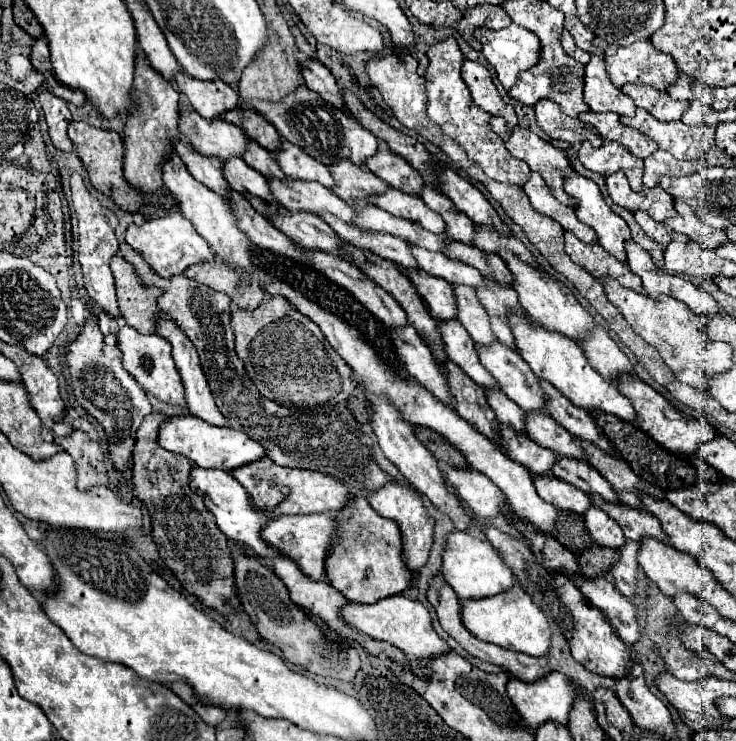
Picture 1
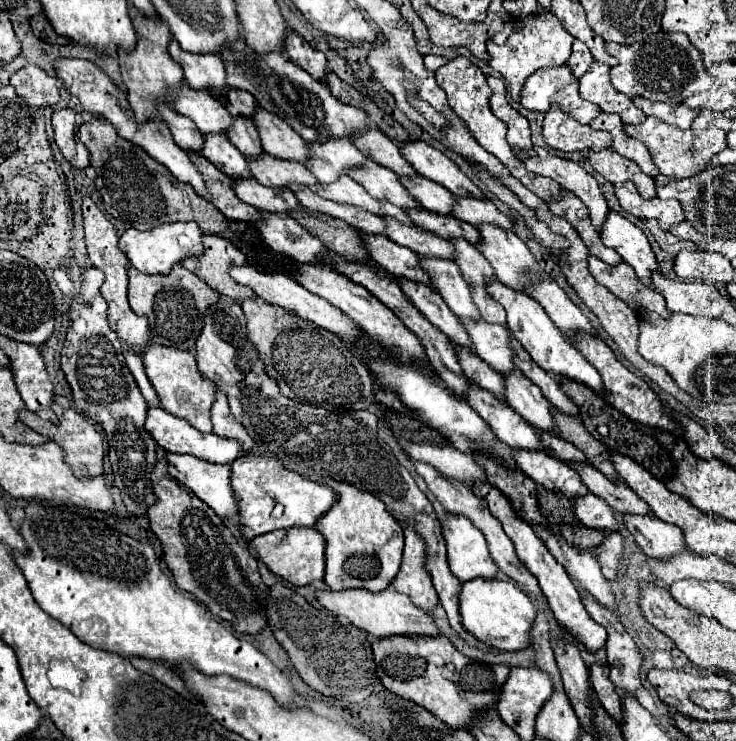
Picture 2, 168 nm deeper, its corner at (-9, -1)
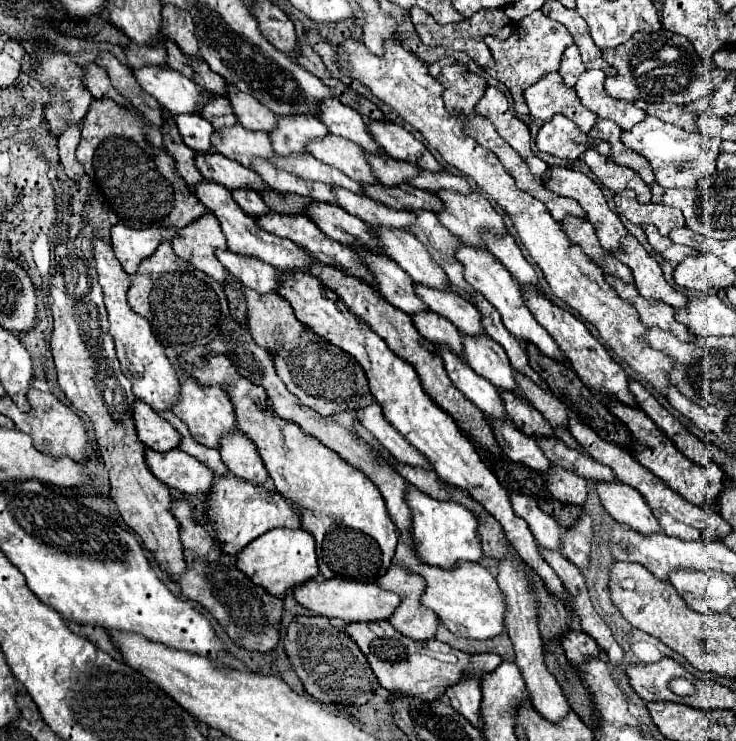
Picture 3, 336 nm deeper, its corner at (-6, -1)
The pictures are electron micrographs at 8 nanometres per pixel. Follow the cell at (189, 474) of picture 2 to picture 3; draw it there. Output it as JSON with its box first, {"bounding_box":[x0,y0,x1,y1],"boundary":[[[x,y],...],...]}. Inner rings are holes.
{"bounding_box":[146,449,214,495],"boundary":[[[172,449],[166,453],[146,451],[146,463],[150,471],[166,483],[170,489],[190,493],[190,495],[210,495],[214,471],[200,463],[196,457],[184,453],[182,449]]]}

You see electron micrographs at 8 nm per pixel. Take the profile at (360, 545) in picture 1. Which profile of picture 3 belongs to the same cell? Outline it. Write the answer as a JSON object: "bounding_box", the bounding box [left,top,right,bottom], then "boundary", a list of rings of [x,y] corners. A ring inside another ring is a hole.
{"bounding_box":[184,355,398,581],"boundary":[[[212,355],[202,367],[190,363],[184,369],[202,385],[220,385],[230,393],[238,427],[256,441],[258,453],[272,477],[276,491],[294,501],[302,513],[302,529],[314,535],[320,573],[324,579],[340,577],[348,581],[376,581],[386,573],[394,557],[398,535],[386,513],[386,503],[372,481],[344,463],[320,441],[304,435],[296,423],[288,423],[264,411],[264,391],[248,379],[240,379],[224,355]]]}

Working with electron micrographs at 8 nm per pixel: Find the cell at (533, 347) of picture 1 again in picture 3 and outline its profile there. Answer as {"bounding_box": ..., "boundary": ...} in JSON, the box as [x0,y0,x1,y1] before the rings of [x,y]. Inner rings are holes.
{"bounding_box":[458,243,566,361],"boundary":[[[460,243],[458,249],[458,261],[464,265],[464,279],[478,291],[484,295],[484,299],[488,299],[498,313],[502,315],[502,323],[504,327],[518,339],[524,343],[532,343],[536,347],[540,347],[540,353],[556,359],[556,361],[566,361],[564,351],[558,347],[558,343],[552,341],[552,337],[538,325],[538,321],[534,319],[534,315],[530,313],[530,309],[524,303],[524,297],[520,293],[520,285],[516,283],[516,279],[512,279],[512,275],[508,275],[508,269],[502,263],[496,263],[496,257],[488,251],[468,251],[468,247],[464,247],[464,243]]]}

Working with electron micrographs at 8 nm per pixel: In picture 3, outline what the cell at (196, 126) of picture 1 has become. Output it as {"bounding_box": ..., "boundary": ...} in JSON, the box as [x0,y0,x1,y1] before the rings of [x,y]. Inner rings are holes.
{"bounding_box":[134,67,208,117],"boundary":[[[144,67],[134,71],[140,87],[148,91],[172,117],[182,113],[200,113],[208,95],[188,77],[170,67]]]}

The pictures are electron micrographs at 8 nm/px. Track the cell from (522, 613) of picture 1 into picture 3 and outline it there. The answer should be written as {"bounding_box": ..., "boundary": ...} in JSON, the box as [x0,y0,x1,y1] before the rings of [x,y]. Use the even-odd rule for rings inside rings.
{"bounding_box":[410,563,504,641],"boundary":[[[416,563],[410,569],[412,573],[418,573],[426,579],[422,603],[430,607],[454,635],[484,641],[504,633],[504,591],[498,587],[488,569],[484,569],[480,563],[464,563],[464,567],[456,567],[456,571],[444,571],[442,567],[432,567],[424,563]]]}

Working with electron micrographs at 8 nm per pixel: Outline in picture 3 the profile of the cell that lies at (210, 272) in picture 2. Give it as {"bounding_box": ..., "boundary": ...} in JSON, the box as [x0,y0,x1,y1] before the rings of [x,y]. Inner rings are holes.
{"bounding_box":[172,213,228,285],"boundary":[[[208,213],[204,215],[204,219],[198,219],[196,223],[180,229],[178,235],[180,237],[172,241],[174,253],[180,259],[188,261],[192,267],[204,271],[220,285],[226,285],[228,273],[224,271],[224,267],[220,267],[220,261],[216,259],[216,249],[228,249],[218,219]]]}

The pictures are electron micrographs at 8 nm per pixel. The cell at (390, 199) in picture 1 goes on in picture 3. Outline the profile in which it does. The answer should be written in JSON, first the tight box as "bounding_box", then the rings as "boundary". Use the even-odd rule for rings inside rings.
{"bounding_box":[308,135,378,185],"boundary":[[[332,135],[328,139],[320,139],[320,143],[312,143],[308,151],[318,161],[340,169],[342,173],[346,173],[350,179],[356,179],[358,183],[366,183],[366,185],[378,183],[378,177],[372,171],[364,149],[348,139],[340,139]]]}

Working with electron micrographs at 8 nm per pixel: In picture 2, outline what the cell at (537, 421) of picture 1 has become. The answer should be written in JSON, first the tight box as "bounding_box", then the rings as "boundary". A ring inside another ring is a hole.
{"bounding_box":[503,369,555,431],"boundary":[[[519,369],[515,375],[503,375],[505,379],[505,401],[513,407],[527,423],[543,431],[555,431],[555,423],[549,413],[549,401],[543,397],[539,387],[531,383]]]}

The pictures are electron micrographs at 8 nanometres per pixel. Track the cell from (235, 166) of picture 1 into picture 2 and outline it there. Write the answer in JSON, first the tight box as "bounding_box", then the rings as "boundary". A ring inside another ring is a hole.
{"bounding_box":[203,135,251,179],"boundary":[[[203,135],[203,157],[233,179],[251,177],[245,157],[225,135]]]}

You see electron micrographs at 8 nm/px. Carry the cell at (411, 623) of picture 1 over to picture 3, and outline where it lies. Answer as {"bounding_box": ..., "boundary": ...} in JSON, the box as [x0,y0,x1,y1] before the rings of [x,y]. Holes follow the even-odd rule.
{"bounding_box":[294,579,400,623],"boundary":[[[310,579],[300,589],[294,589],[294,597],[300,605],[310,609],[316,615],[324,615],[328,619],[344,619],[346,623],[368,623],[368,621],[382,621],[390,619],[390,615],[398,609],[400,597],[392,591],[384,591],[376,583],[360,583],[360,581],[346,581],[346,579]]]}

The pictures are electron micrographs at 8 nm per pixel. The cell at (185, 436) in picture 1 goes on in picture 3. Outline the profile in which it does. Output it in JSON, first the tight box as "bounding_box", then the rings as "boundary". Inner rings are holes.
{"bounding_box":[134,401,182,451],"boundary":[[[136,401],[134,403],[134,423],[140,441],[154,451],[176,449],[182,441],[182,435],[150,405]]]}

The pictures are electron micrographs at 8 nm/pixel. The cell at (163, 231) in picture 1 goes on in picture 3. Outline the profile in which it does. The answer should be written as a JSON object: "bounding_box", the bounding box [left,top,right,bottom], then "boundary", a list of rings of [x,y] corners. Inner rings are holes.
{"bounding_box":[112,225,176,275],"boundary":[[[114,225],[112,227],[112,249],[114,255],[118,257],[120,265],[128,275],[136,273],[136,267],[140,261],[148,259],[152,251],[162,241],[172,241],[176,237],[176,229],[130,229],[126,225]]]}

